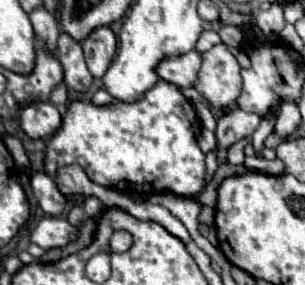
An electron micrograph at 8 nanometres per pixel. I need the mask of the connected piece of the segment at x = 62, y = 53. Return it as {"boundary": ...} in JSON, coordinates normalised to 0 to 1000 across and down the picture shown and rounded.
{"boundary":[[[200,119],[187,147],[187,204],[207,232],[207,288],[220,295],[220,309],[239,309],[252,323],[292,316],[305,267],[279,232],[266,154],[252,154],[233,126]]]}

